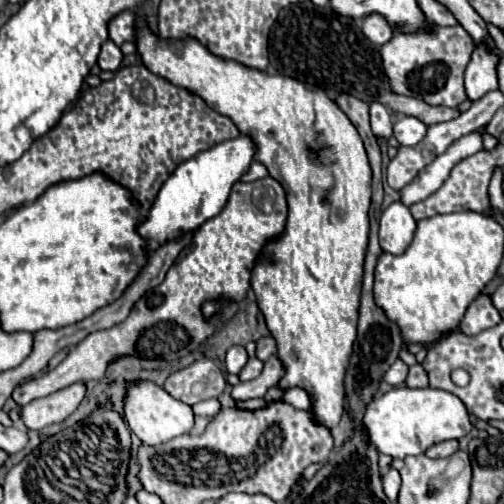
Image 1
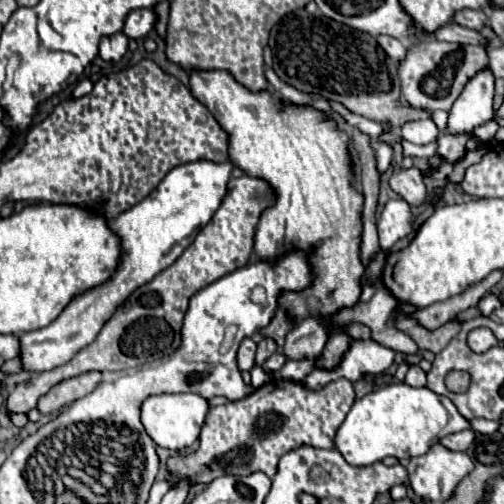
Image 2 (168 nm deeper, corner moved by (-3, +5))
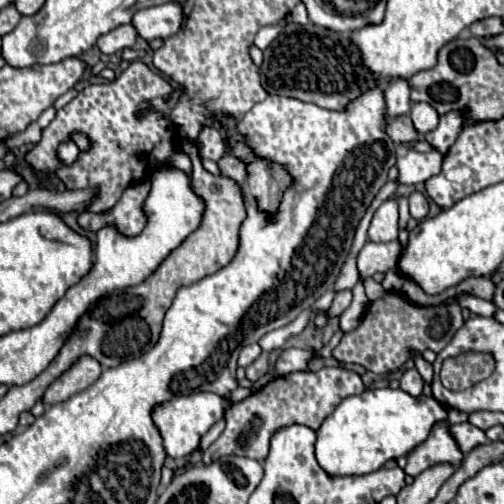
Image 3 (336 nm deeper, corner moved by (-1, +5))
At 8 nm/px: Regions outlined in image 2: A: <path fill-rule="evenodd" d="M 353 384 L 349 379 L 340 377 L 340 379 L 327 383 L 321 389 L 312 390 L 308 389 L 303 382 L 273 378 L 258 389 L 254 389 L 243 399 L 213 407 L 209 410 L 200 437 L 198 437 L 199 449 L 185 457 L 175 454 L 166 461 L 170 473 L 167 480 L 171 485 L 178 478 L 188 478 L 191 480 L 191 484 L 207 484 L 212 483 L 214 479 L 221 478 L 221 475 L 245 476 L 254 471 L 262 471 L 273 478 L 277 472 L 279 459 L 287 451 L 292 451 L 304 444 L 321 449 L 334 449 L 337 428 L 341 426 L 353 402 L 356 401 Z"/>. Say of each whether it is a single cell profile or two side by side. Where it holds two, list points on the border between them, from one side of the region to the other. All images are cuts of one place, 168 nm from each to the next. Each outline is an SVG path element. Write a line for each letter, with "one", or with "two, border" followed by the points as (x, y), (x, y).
A: one

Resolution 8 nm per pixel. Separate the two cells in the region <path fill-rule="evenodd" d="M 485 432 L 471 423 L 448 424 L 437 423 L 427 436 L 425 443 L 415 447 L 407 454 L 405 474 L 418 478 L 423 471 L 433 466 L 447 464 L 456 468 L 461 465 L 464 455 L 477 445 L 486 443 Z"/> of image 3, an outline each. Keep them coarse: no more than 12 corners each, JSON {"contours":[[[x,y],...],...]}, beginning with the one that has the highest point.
{"contours":[[[437,423],[425,443],[406,458],[405,474],[433,466],[459,467],[464,456],[448,430]],[[471,423],[448,424],[464,455],[486,443],[485,432]]]}

